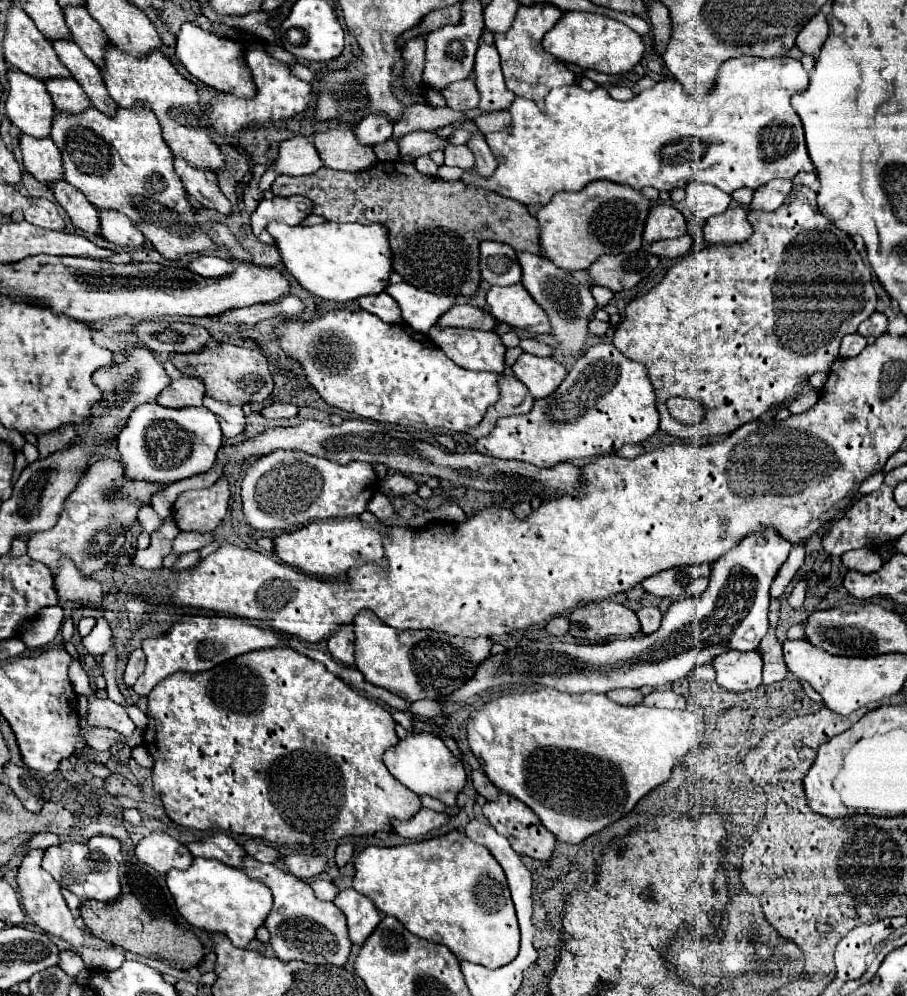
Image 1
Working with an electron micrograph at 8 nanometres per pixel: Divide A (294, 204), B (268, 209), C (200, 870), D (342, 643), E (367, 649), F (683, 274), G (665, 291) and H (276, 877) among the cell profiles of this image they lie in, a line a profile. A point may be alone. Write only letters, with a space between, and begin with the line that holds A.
A B
C
D
E
F G
H

